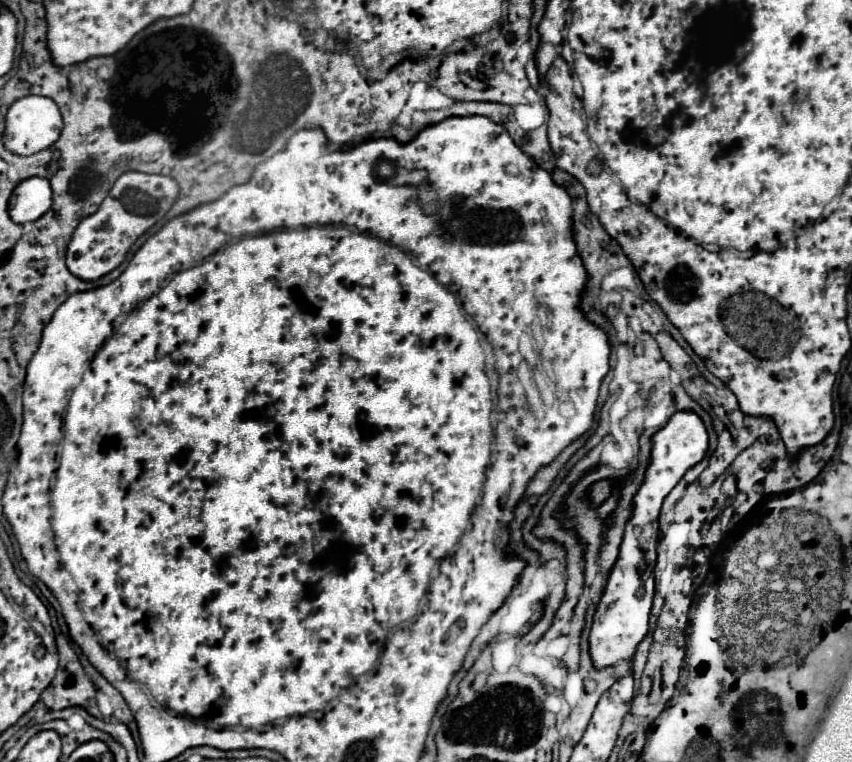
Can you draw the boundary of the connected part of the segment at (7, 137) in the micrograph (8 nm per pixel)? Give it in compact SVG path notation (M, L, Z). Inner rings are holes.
M24 96L24 98L16 100L6 112L6 130L4 130L2 142L14 154L28 156L28 154L34 154L34 152L40 152L40 150L52 146L60 138L62 128L64 128L62 114L60 114L58 104L52 98Z

